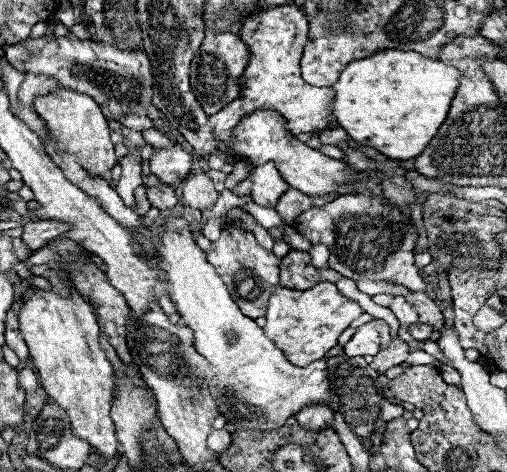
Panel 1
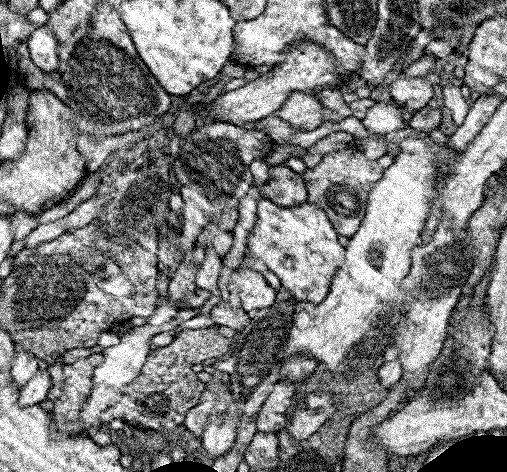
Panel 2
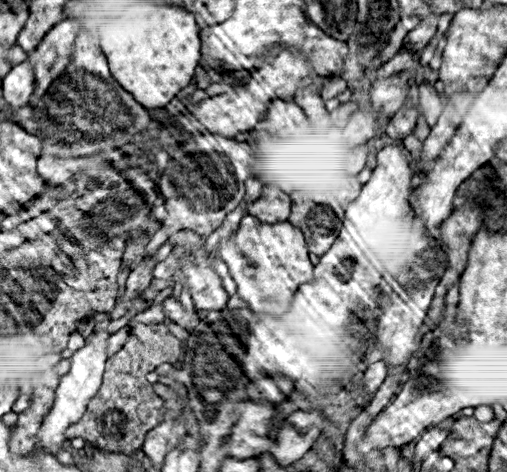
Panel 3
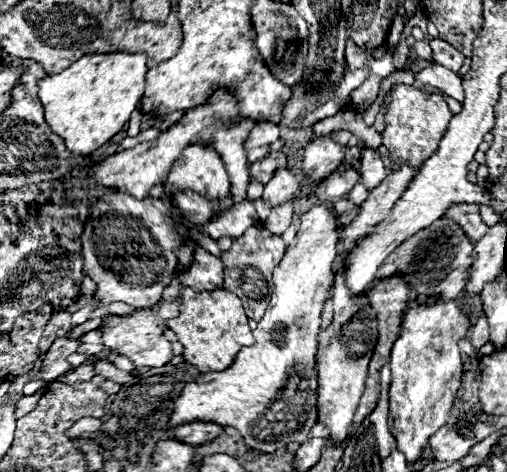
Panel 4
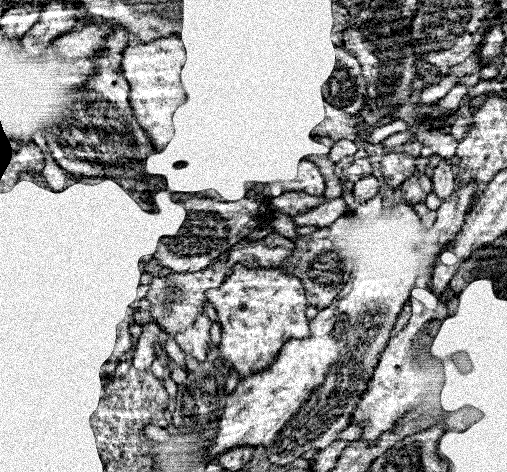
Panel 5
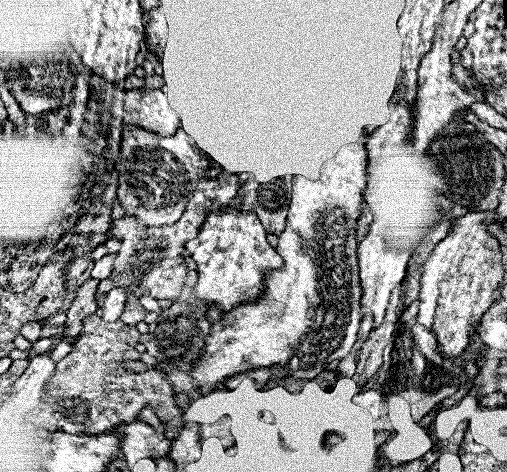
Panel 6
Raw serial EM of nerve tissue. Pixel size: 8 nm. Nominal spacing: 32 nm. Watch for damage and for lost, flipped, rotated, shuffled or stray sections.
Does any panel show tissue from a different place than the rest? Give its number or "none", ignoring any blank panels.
none

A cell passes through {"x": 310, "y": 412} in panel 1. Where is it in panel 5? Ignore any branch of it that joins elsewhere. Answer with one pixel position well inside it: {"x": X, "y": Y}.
{"x": 236, "y": 460}

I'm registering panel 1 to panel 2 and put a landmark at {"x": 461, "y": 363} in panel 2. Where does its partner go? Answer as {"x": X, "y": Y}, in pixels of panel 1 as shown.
{"x": 146, "y": 444}

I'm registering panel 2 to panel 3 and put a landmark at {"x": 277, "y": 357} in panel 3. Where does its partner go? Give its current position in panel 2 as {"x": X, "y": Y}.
{"x": 310, "y": 343}

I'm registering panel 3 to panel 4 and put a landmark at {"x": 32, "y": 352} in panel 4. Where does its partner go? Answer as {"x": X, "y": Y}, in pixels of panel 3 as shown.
{"x": 111, "y": 287}

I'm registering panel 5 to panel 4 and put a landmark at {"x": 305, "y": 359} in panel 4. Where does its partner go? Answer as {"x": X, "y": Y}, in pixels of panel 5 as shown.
{"x": 359, "y": 359}

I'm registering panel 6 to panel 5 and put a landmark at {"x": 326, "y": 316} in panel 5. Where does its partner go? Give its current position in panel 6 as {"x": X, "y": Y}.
{"x": 287, "y": 238}

